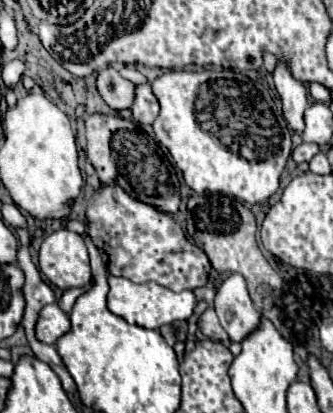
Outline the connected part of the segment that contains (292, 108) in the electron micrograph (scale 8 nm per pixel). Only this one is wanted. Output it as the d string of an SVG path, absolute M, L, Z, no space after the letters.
M278 62L276 70L274 70L274 84L276 84L276 90L280 94L280 100L282 100L282 112L284 112L284 118L286 122L290 124L290 128L296 132L296 134L302 134L304 132L304 120L302 120L302 114L308 106L308 90L302 82L294 80L286 68L286 64Z

